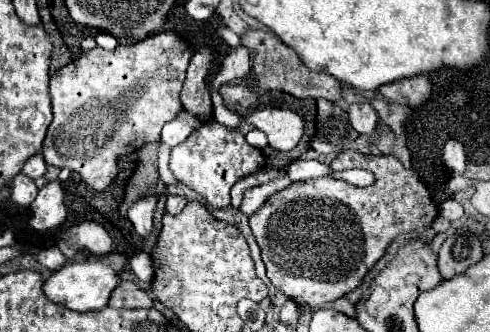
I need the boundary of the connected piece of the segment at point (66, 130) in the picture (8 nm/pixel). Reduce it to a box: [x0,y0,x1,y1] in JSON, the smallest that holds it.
[41,31,193,191]

